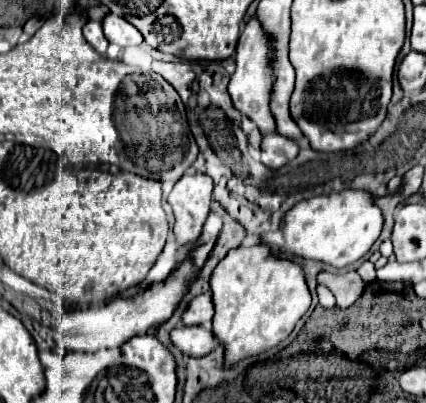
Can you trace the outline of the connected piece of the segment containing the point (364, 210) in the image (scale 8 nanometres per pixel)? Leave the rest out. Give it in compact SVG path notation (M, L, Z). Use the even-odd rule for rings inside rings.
M343 190L337 194L313 196L297 202L281 220L285 244L281 250L307 260L325 262L333 268L347 268L363 258L379 238L383 226L381 210L373 204L371 194L359 190Z

